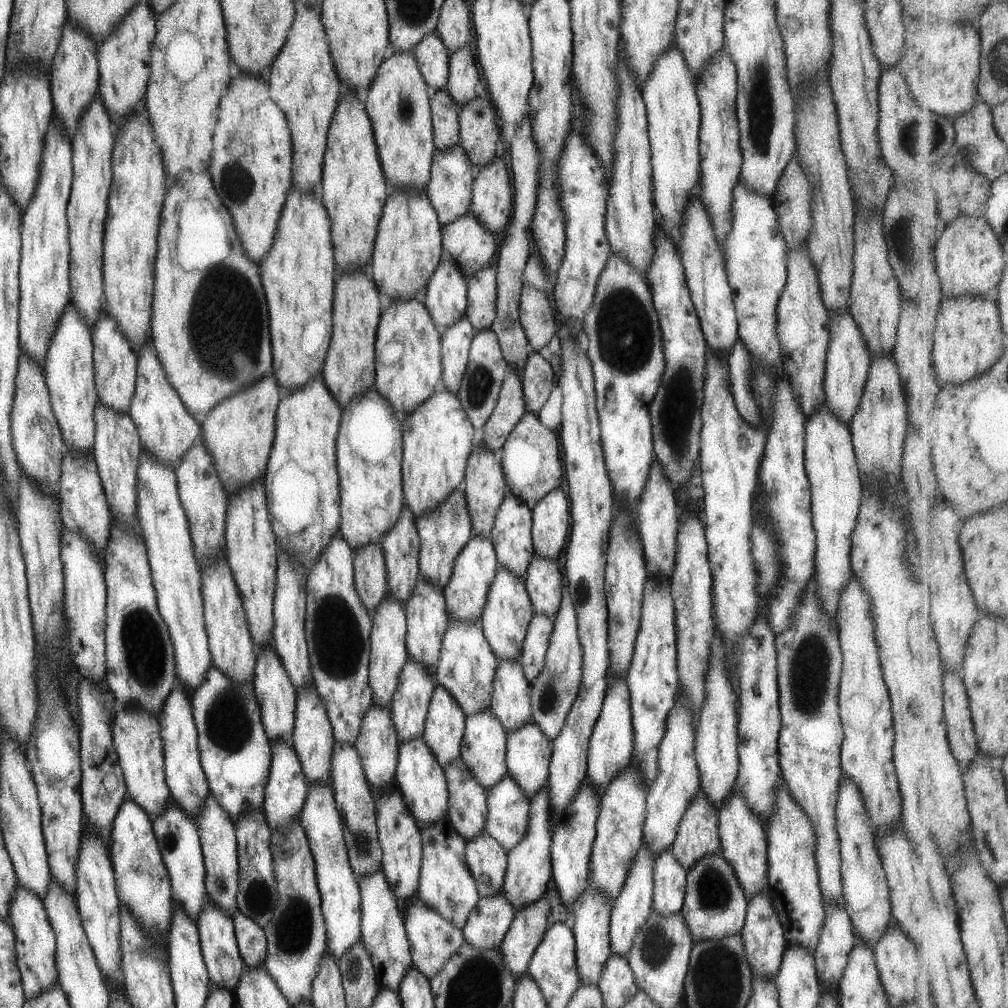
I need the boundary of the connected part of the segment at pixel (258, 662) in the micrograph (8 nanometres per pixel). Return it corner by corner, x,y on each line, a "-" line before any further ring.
269,640
269,643
265,643
256,653
251,684
259,704
261,725
266,737
269,741
285,739
291,746
297,690
289,681
289,676
283,669
283,665
280,664
281,660
275,653
272,644
272,640

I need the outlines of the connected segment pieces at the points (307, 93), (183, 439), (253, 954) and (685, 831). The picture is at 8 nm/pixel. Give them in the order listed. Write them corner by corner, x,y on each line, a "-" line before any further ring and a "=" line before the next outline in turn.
295,2
294,18
285,41
269,66
269,96
285,116
293,148
291,180
311,188
319,182
326,133
339,99
338,77
327,45
318,7
=
145,340
137,350
134,392
126,412
136,427
141,448
173,468
200,432
199,422
185,409
177,392
166,380
165,372
149,340
=
237,904
232,913
232,922
238,954
243,963
251,967
261,967
266,954
264,931
250,917
244,915
=
700,788
679,820
672,854
687,871
701,856
719,847
716,809

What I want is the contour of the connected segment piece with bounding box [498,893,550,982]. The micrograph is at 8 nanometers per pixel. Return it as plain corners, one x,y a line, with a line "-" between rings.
546,893
538,900
521,906
516,910
511,925
499,944
499,954
501,954
506,968
514,975
514,982
516,981
516,976
526,970
535,948
539,946
540,941
543,939
549,910
549,900
547,900

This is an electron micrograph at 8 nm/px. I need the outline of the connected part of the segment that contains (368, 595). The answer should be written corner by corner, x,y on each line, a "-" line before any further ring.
372,541
353,552
352,570
356,592
370,614
388,591
382,547

